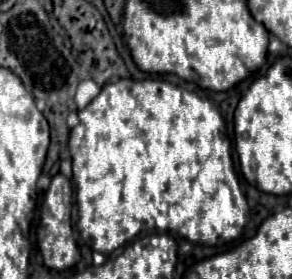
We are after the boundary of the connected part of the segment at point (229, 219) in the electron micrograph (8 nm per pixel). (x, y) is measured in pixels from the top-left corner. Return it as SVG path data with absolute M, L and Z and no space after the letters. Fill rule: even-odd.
M150 77L148 80L131 80L129 78L129 80L105 84L101 94L87 108L83 108L83 112L79 112L79 124L71 130L69 152L73 156L73 180L77 182L77 231L80 237L89 244L91 250L97 250L105 256L111 256L117 248L131 242L141 232L144 222L147 226L147 218L156 218L156 226L154 226L156 230L171 230L189 242L207 244L207 246L221 246L221 244L235 242L243 234L243 228L249 222L249 204L247 204L247 197L241 189L233 160L231 160L231 142L227 138L225 122L219 114L218 107L198 93L161 78Z

